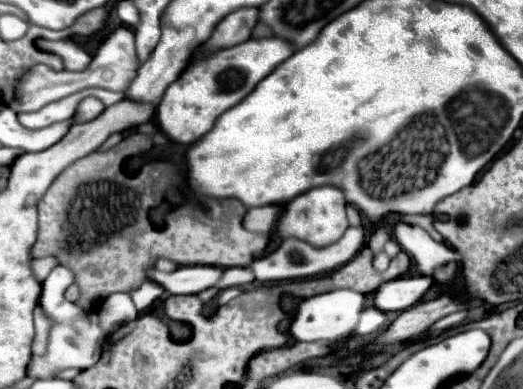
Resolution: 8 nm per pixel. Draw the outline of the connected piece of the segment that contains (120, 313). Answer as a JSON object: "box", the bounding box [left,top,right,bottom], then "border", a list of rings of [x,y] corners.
{"box":[98,293,138,335],"border":[[[128,293],[110,295],[102,303],[102,309],[98,311],[98,321],[100,321],[100,327],[106,331],[106,335],[112,335],[122,325],[134,321],[136,317],[138,317],[138,311]]]}

